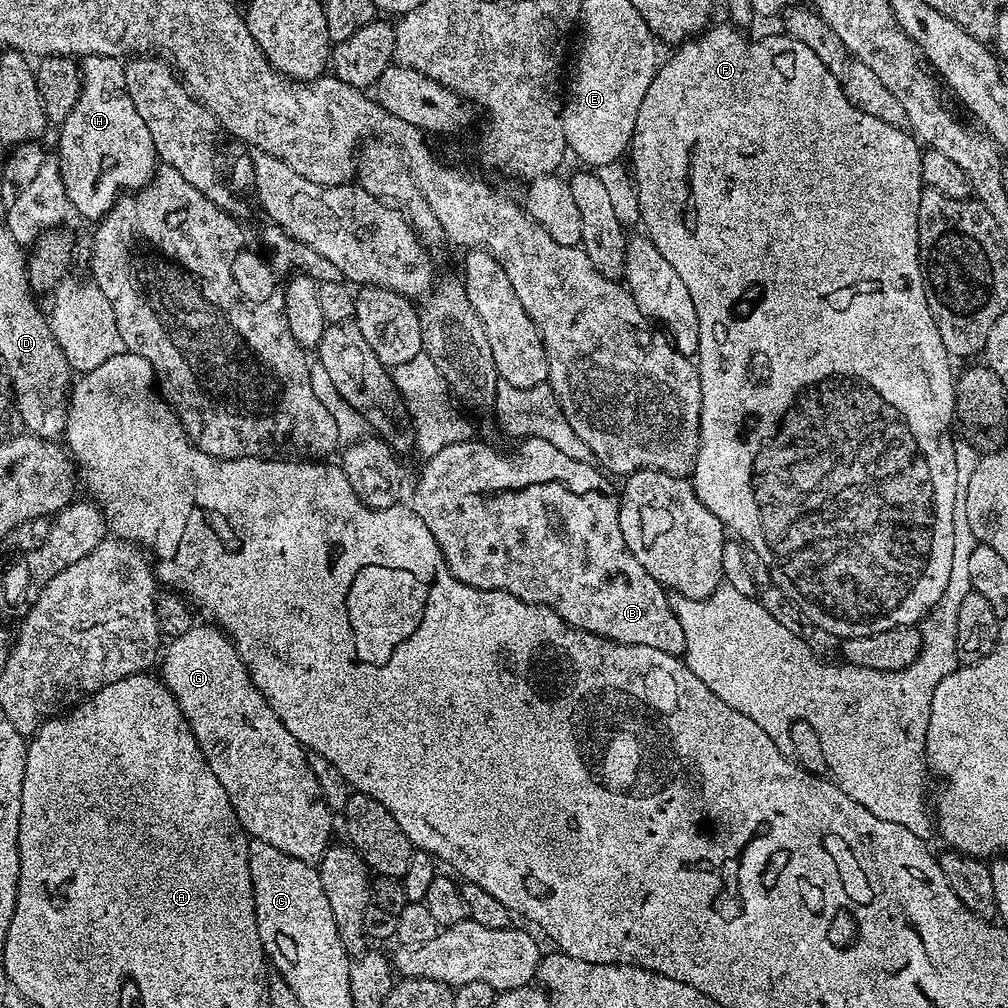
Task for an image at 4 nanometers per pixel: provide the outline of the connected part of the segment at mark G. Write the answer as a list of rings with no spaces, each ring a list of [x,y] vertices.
[[[193,626],[186,634],[173,636],[167,641],[158,664],[159,679],[178,702],[189,730],[194,734],[202,754],[208,759],[210,770],[214,770],[218,782],[222,782],[222,790],[226,790],[240,825],[249,837],[270,842],[270,846],[278,846],[278,850],[299,860],[319,861],[333,839],[333,813],[324,801],[324,795],[320,793],[309,753],[294,738],[294,734],[282,726],[278,714],[270,710],[266,698],[262,698],[254,686],[252,676],[231,639],[215,626],[204,627],[208,628]]]

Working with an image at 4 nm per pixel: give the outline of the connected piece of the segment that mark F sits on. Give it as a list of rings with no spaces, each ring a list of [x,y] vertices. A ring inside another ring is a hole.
[[[723,22],[717,28],[711,27],[699,38],[679,45],[673,51],[676,53],[656,69],[656,77],[650,82],[650,90],[646,90],[646,98],[642,98],[630,145],[632,168],[636,171],[636,200],[640,203],[640,216],[644,219],[643,231],[652,239],[654,246],[658,246],[658,254],[662,254],[662,258],[666,258],[666,262],[670,262],[670,266],[678,270],[678,278],[682,278],[686,290],[690,290],[690,299],[694,301],[694,314],[698,314],[698,350],[694,363],[696,373],[700,375],[700,445],[696,451],[696,463],[693,464],[690,473],[690,483],[696,491],[697,498],[721,520],[723,527],[729,533],[737,532],[741,536],[739,539],[747,545],[750,552],[752,547],[751,555],[753,557],[756,555],[764,563],[769,578],[804,611],[805,618],[814,627],[821,628],[832,636],[847,638],[878,634],[894,626],[907,624],[916,626],[936,605],[938,598],[942,598],[950,582],[950,566],[954,562],[954,494],[958,486],[958,470],[954,470],[952,449],[954,436],[948,433],[948,427],[953,427],[956,415],[953,361],[948,355],[946,346],[942,346],[942,334],[938,334],[938,326],[928,305],[928,290],[920,258],[918,210],[920,193],[925,189],[920,161],[922,148],[911,131],[888,125],[856,109],[844,96],[841,81],[822,64],[821,59],[809,46],[793,40],[787,34],[776,36],[773,40],[752,40],[749,44],[740,36],[743,35],[732,24]]]

